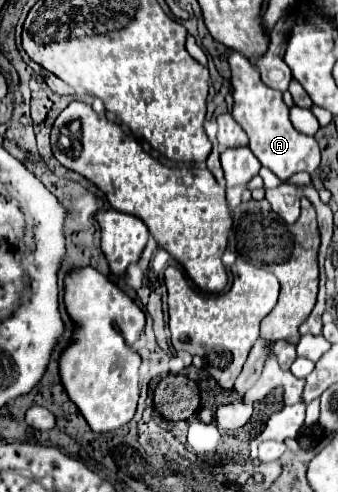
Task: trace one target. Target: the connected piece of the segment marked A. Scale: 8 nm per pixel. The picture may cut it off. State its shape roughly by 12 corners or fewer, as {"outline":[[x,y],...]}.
{"outline":[[231,53],[231,115],[279,179],[313,173],[319,145],[283,93]]}

